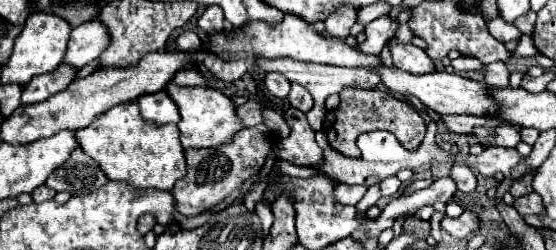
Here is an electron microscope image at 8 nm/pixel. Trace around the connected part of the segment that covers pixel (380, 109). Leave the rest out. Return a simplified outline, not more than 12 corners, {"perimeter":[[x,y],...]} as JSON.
{"perimeter":[[343,90],[327,112],[331,148],[359,156],[357,136],[387,130],[403,148],[423,142],[425,122],[389,92]]}

